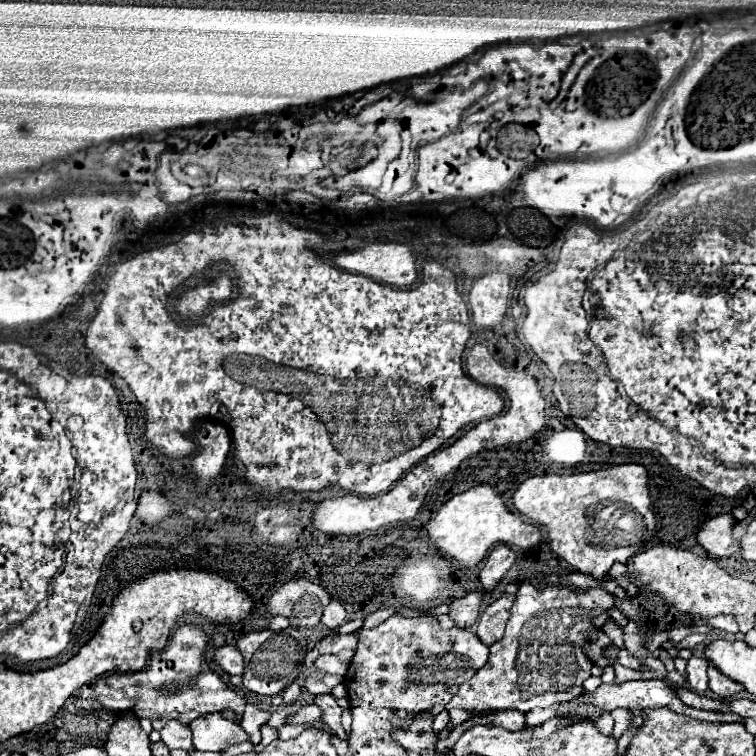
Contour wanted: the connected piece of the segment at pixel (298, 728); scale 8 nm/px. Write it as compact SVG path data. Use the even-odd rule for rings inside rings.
M284 725L277 732L279 739L285 741L297 737L305 728L305 725Z

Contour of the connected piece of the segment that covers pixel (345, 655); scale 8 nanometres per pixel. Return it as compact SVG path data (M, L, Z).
M335 633L326 636L318 641L315 647L306 655L302 662L302 670L312 667L318 656L325 654L336 655L342 661L350 663L355 654L357 643L358 635L356 633Z

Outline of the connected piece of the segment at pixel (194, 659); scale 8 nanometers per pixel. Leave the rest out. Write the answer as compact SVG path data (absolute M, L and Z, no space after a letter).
M178 627L164 653L160 653L150 667L130 673L110 673L108 677L102 675L94 685L98 701L108 711L132 711L136 717L148 717L156 731L160 731L170 719L188 725L210 711L232 711L236 715L236 723L240 723L246 699L238 697L236 691L208 669L202 657L206 643L208 637L200 627Z

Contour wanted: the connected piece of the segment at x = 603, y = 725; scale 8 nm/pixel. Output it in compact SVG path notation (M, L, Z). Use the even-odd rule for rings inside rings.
M604 713L596 719L596 729L602 733L602 735L610 735L612 733L612 727L614 727L614 719L610 713Z

